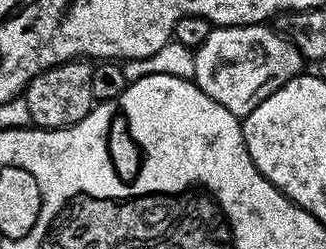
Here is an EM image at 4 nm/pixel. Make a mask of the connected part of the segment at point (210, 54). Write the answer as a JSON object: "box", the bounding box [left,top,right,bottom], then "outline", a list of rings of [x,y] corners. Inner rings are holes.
{"box":[194,24,306,120],"outline":[[[268,24],[215,27],[194,53],[194,81],[197,88],[241,120],[254,112],[254,108],[258,108],[266,96],[278,92],[282,84],[297,78],[306,66],[306,60],[295,44]]]}

